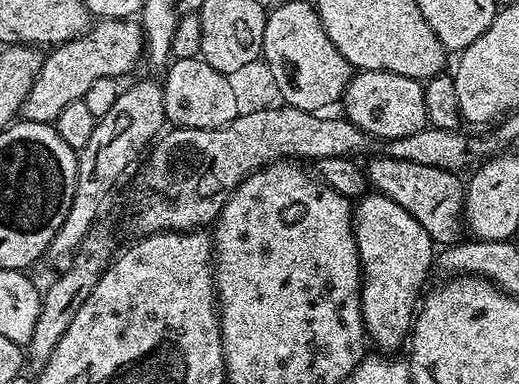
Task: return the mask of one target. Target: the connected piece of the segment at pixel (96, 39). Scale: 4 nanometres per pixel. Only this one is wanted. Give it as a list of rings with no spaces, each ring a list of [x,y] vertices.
[[[135,18],[131,19],[100,19],[93,22],[84,34],[77,39],[71,39],[61,43],[59,47],[51,48],[44,55],[44,64],[40,67],[38,77],[34,85],[30,85],[30,91],[26,93],[26,101],[20,107],[20,115],[29,123],[55,124],[58,113],[70,105],[70,101],[83,99],[86,89],[94,85],[99,79],[119,80],[139,59],[145,54],[144,30]]]

